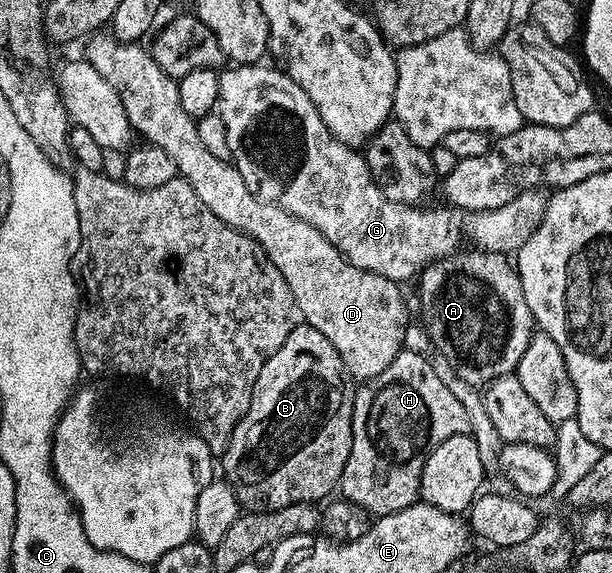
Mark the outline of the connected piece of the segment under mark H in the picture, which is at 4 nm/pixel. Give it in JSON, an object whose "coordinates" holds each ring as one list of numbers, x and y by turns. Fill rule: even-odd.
{"coordinates":[[399,353,381,375,360,385,353,403,353,447,337,489,352,506,375,513,371,515,401,511,420,500,421,471,428,453,449,435,468,432,469,417,441,383,432,362,419,353]]}

